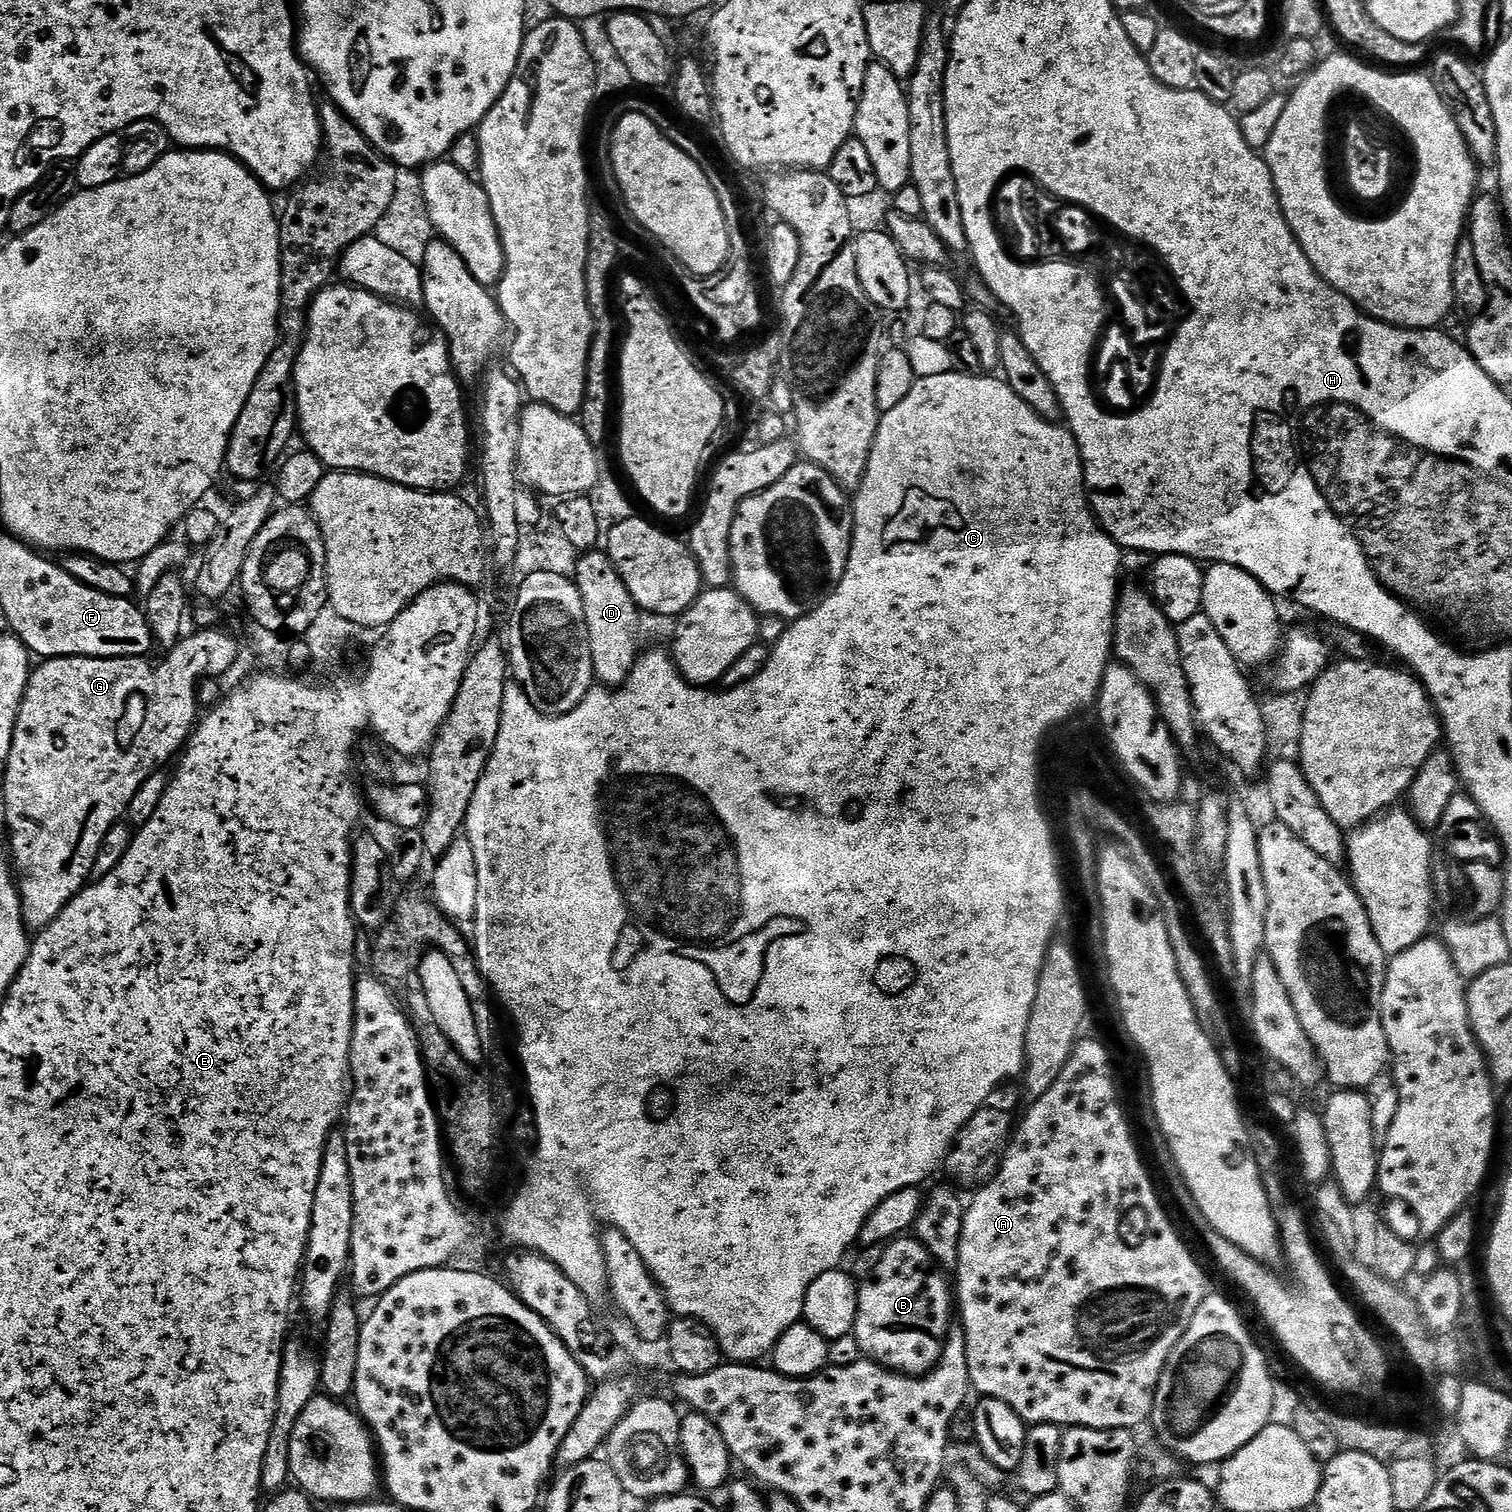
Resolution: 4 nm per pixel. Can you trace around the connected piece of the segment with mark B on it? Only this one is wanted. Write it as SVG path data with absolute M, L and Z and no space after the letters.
M897 1238L884 1248L882 1254L882 1262L878 1262L878 1266L874 1266L874 1270L863 1277L862 1283L859 1285L860 1293L858 1294L858 1318L856 1319L856 1327L854 1334L858 1338L858 1346L860 1347L861 1357L873 1360L875 1364L880 1364L883 1368L890 1368L893 1372L903 1372L905 1374L923 1374L937 1362L940 1361L940 1356L944 1353L944 1342L948 1338L948 1329L954 1324L954 1288L944 1276L935 1260L933 1260L930 1250L926 1250L926 1246L922 1246L922 1242L915 1238Z

